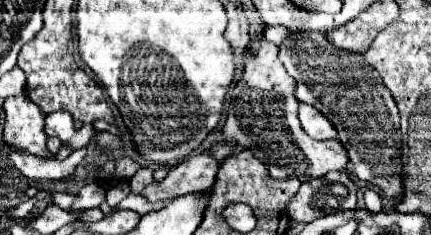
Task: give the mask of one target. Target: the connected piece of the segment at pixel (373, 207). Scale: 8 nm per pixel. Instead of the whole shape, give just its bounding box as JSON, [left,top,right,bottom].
[364,189,384,213]

